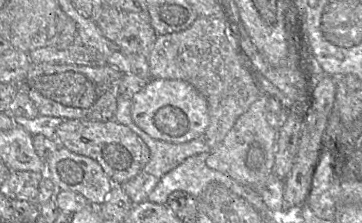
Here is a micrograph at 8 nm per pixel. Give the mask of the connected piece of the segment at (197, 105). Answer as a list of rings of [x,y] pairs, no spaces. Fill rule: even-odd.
[[[148,80],[131,98],[131,118],[150,137],[171,143],[184,143],[202,137],[209,126],[208,104],[205,97],[182,80]]]

